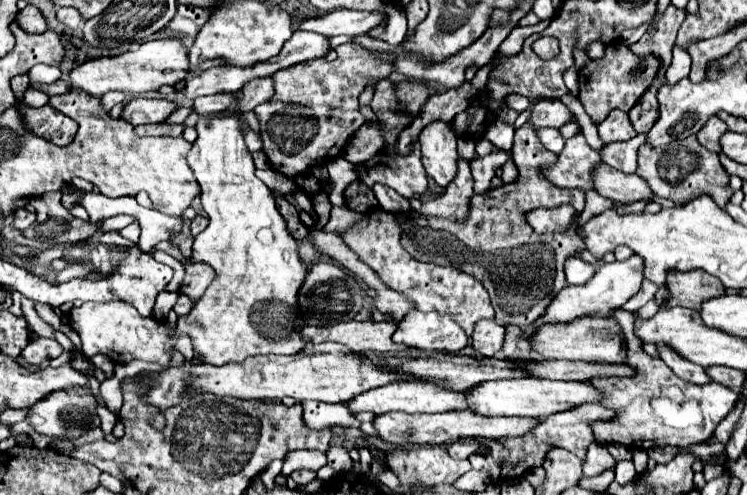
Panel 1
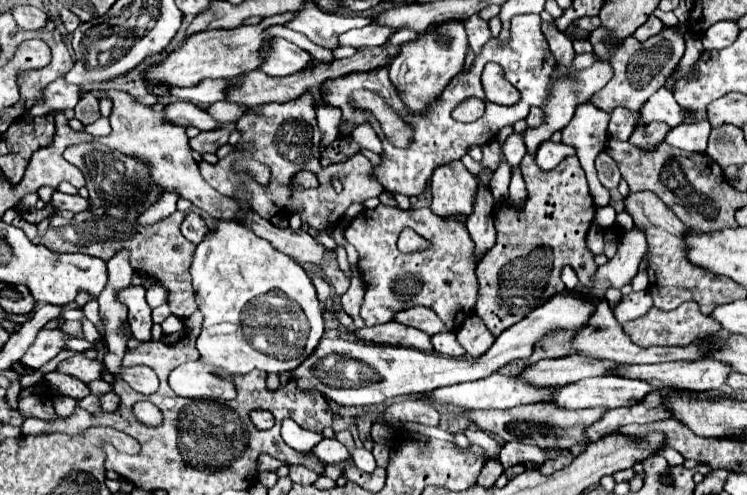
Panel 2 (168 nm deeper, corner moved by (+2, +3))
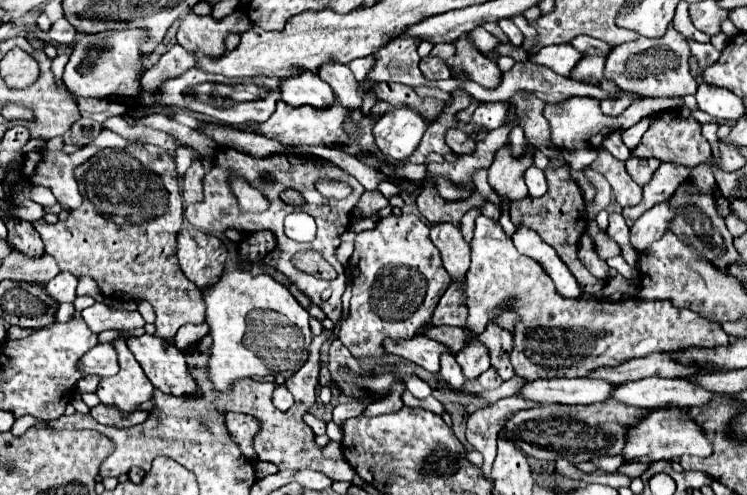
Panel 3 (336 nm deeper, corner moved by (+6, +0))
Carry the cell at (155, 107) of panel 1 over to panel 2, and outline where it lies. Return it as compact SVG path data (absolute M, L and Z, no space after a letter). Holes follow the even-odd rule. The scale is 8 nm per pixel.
M176 101L176 103L168 105L164 113L170 121L180 123L184 127L196 127L200 131L214 131L220 127L220 123L216 119L212 119L206 111L198 109L196 105L184 103L184 101Z

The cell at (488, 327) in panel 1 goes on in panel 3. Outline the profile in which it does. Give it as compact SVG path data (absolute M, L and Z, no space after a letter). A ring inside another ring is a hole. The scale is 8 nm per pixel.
M466 328L466 344L462 350L458 350L456 360L462 366L462 372L466 378L478 378L484 370L490 368L490 356L486 352L486 346L480 342L480 332Z

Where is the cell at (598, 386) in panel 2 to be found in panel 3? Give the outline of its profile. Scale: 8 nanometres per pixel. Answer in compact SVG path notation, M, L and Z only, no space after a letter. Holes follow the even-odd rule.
M644 378L614 386L610 398L640 408L668 406L704 406L712 400L712 392L692 386L684 378Z

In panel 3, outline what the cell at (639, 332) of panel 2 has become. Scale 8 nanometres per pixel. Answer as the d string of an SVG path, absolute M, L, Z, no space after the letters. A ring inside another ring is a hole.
M488 216L476 218L476 232L472 238L472 264L466 274L466 308L468 322L466 326L482 330L488 322L488 312L494 306L508 306L518 310L522 320L514 330L514 350L512 366L516 376L524 380L536 378L580 378L586 376L592 368L598 366L616 366L630 358L642 358L652 352L668 352L684 346L718 346L726 344L728 336L718 322L710 322L704 316L698 316L690 308L676 308L666 302L644 302L640 298L602 302L602 300L578 300L562 298L556 292L554 282L544 274L542 266L528 256L522 256L512 238L504 232L498 220Z

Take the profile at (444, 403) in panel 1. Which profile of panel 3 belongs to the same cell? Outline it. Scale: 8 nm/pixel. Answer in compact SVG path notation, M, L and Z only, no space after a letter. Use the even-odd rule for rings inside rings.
M562 378L562 380L530 380L520 386L516 396L534 404L592 404L610 398L614 384L588 378Z

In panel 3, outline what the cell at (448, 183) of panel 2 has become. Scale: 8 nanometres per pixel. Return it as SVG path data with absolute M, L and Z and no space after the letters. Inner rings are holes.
M432 224L430 238L442 254L444 268L452 280L464 278L470 266L470 244L464 240L460 226L456 224Z

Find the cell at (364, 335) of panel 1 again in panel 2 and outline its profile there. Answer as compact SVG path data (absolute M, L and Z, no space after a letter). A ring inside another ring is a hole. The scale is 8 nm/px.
M390 321L378 327L364 327L356 331L356 337L366 343L380 343L380 345L398 345L398 347L412 347L418 351L434 351L430 335L418 331L414 327L406 327L398 321Z

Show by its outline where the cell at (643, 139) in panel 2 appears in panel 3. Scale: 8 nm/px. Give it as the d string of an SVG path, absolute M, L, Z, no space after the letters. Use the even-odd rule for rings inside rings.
M638 156L628 158L628 174L640 186L644 186L652 178L656 168L658 168L658 160L654 158L638 158Z

